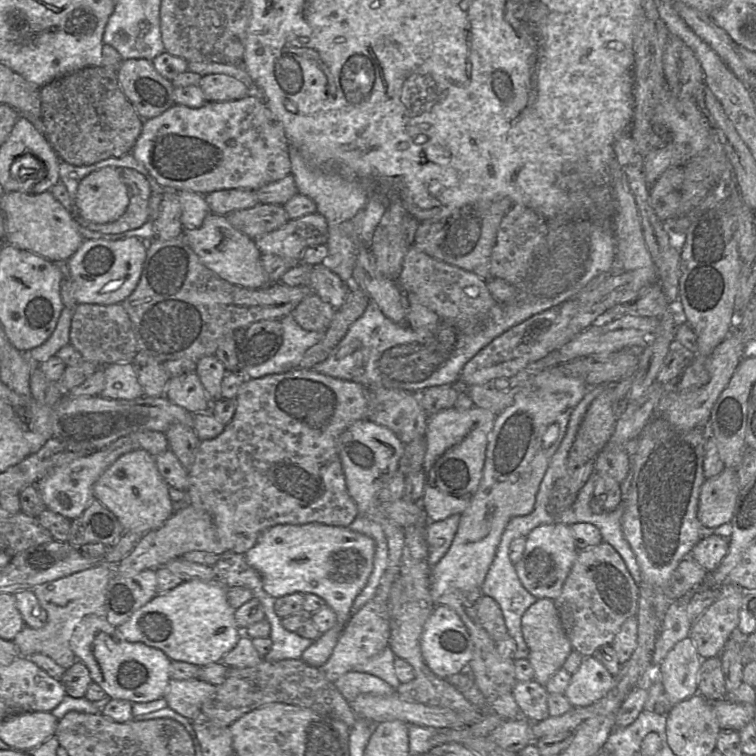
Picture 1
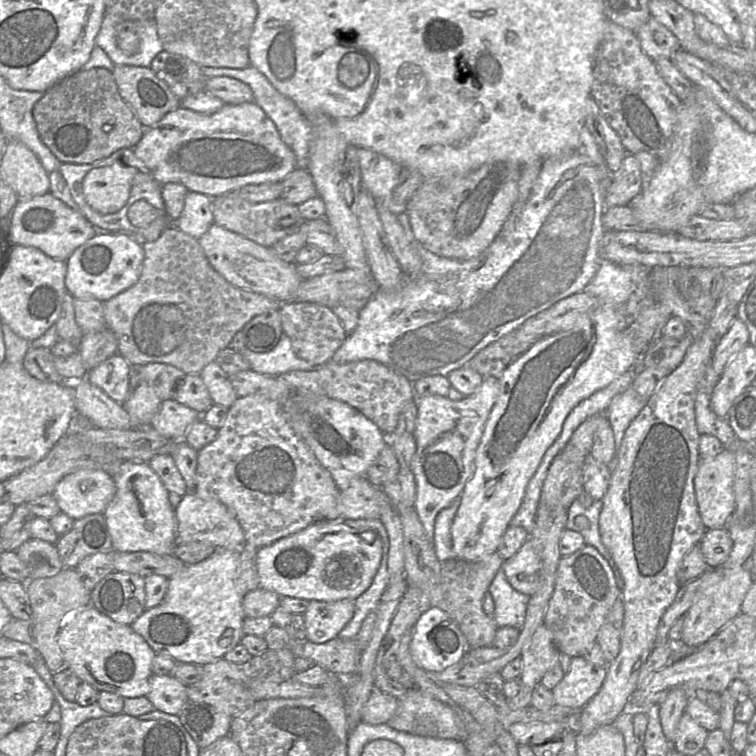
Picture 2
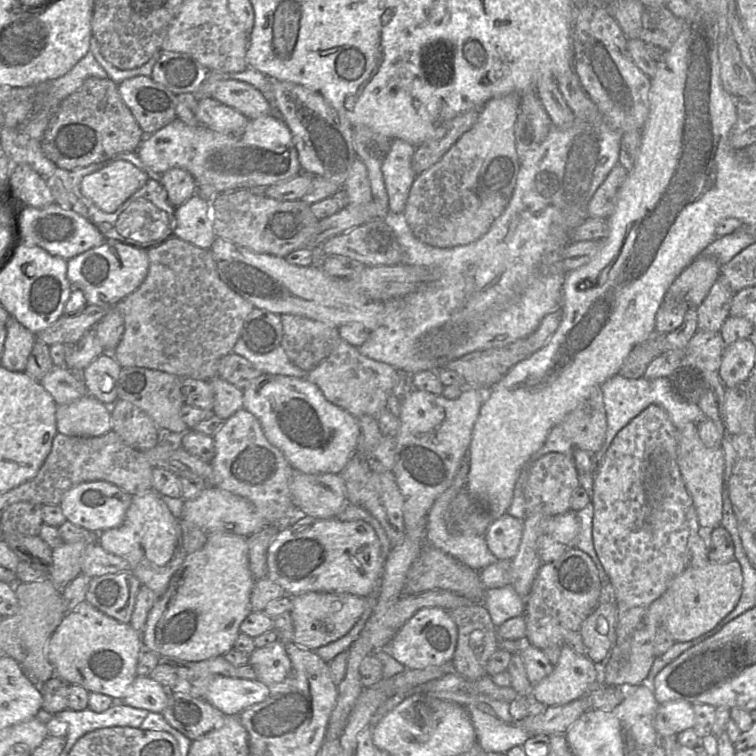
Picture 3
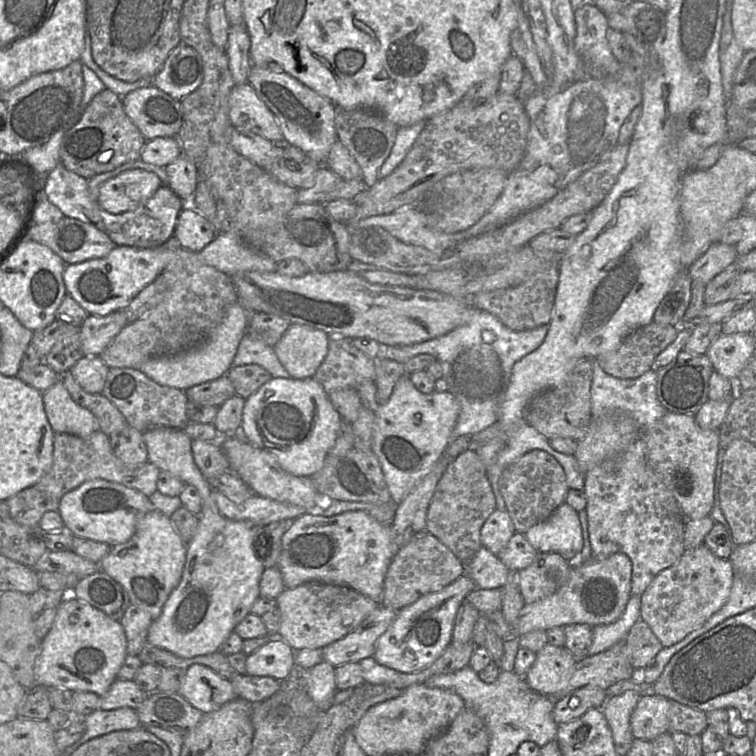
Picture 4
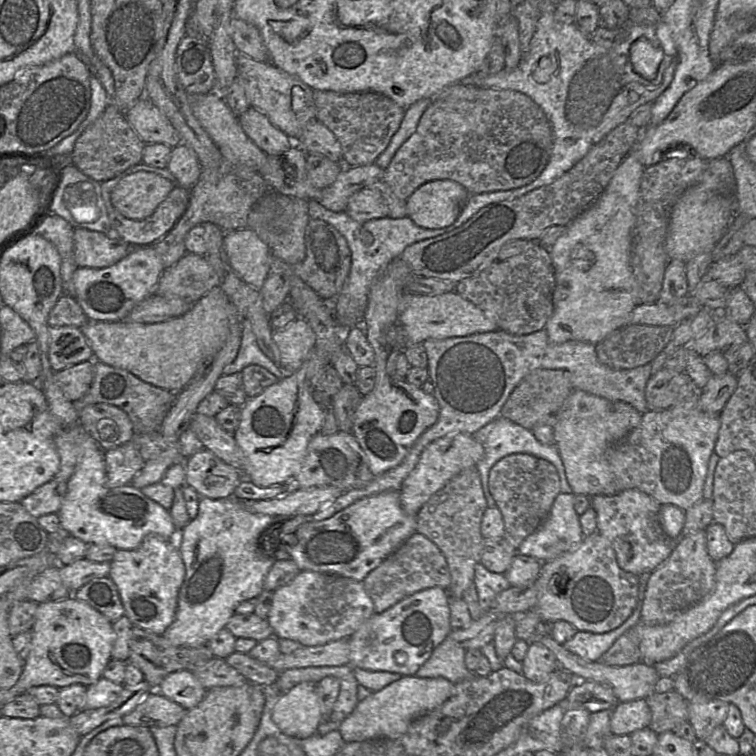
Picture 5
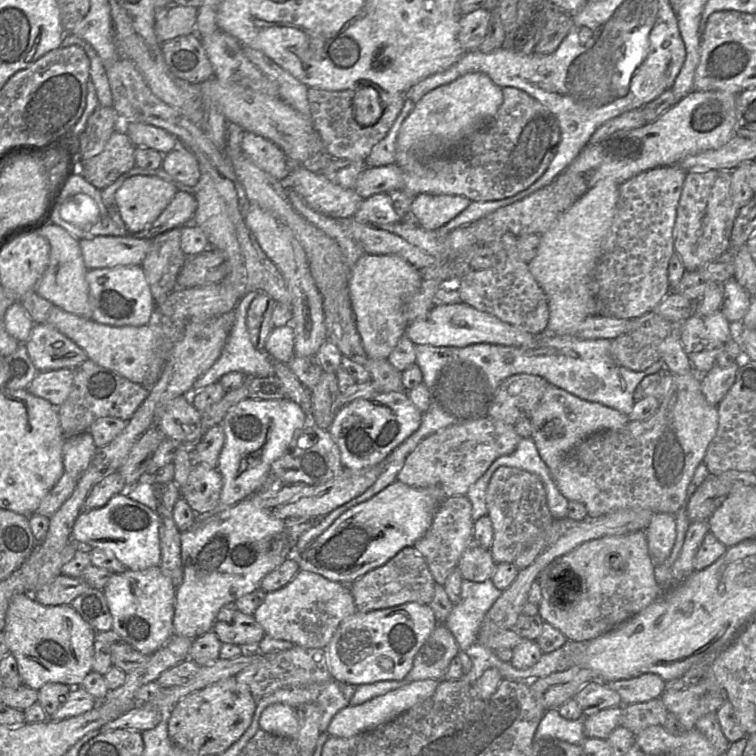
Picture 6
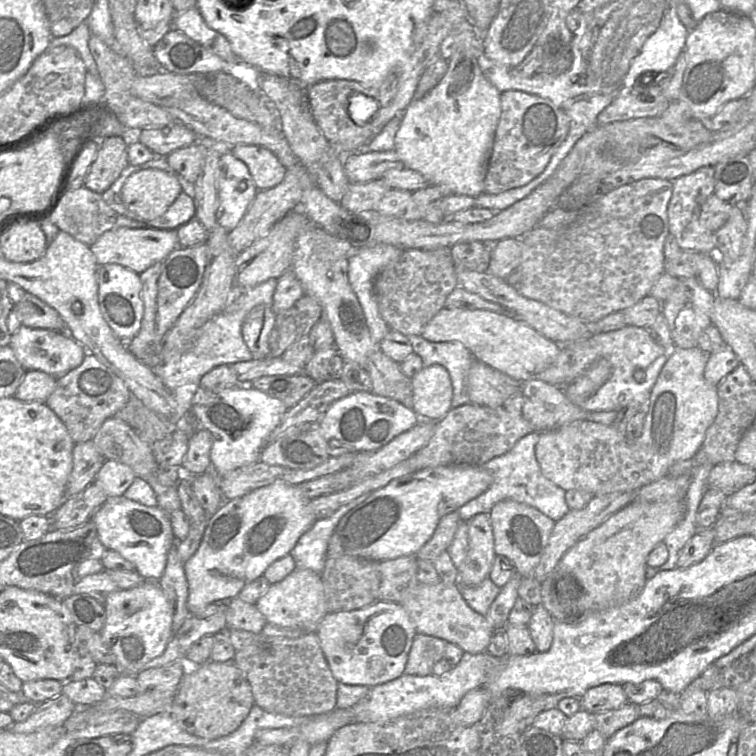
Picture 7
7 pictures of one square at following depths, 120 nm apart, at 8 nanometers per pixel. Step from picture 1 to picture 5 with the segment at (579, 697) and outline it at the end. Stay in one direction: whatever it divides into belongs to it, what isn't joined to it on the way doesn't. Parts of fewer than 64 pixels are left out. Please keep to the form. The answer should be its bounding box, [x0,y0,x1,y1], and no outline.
[521,643,562,683]

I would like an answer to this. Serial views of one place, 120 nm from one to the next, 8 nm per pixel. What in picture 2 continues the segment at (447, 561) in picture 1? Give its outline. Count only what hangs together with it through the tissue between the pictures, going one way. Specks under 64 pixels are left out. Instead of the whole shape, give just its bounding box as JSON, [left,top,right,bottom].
[451,260,637,561]

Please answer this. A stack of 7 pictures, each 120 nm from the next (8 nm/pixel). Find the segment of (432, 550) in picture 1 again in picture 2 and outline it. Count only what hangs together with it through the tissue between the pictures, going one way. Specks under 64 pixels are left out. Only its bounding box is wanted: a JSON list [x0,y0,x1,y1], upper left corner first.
[433,495,461,561]

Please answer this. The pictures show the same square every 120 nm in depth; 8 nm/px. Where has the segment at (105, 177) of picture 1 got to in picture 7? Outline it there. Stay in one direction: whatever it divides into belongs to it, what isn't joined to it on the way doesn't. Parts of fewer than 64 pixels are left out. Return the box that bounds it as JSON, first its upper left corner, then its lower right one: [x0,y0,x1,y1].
[121,169,181,222]

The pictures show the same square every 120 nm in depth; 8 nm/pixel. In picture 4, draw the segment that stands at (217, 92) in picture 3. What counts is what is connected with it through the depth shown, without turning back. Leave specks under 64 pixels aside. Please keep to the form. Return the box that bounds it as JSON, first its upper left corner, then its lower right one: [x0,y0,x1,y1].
[228,82,283,143]

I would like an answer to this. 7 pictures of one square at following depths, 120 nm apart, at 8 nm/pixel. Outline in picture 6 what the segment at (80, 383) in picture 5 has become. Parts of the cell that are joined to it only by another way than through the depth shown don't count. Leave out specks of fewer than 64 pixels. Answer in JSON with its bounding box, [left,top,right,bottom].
[27,369,74,405]

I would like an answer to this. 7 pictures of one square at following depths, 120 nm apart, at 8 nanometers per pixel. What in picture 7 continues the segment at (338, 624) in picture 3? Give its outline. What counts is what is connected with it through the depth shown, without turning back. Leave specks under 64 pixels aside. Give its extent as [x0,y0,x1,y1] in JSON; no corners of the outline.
[255,568,328,633]

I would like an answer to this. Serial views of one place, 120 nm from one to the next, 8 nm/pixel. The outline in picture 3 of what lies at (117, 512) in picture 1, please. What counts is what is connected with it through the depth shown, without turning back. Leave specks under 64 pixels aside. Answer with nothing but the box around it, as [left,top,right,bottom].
[99,488,187,597]

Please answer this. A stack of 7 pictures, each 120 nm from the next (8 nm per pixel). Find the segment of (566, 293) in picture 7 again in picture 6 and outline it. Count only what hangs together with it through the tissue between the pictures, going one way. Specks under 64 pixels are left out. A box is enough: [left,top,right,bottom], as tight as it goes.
[594,164,687,319]

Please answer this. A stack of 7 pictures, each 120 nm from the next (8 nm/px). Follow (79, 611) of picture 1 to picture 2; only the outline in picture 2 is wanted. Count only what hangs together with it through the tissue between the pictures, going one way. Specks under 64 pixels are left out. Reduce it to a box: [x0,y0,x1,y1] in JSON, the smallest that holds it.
[1,568,91,673]

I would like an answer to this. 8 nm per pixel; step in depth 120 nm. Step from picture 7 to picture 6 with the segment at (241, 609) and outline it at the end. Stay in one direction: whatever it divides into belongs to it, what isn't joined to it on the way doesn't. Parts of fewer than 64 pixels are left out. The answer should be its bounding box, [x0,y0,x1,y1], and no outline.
[212,611,266,643]

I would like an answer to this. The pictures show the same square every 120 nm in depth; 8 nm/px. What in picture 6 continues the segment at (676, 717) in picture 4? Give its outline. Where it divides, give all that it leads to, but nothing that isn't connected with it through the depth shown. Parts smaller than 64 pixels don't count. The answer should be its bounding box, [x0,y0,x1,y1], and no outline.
[619,697,668,734]

